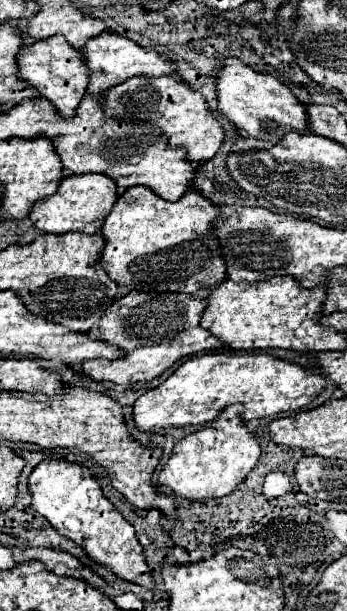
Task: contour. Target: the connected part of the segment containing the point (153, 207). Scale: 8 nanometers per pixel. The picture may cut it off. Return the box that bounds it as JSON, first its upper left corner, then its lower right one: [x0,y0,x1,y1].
[99,186,225,294]

